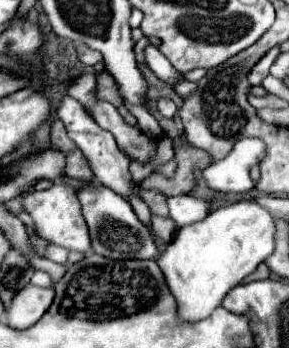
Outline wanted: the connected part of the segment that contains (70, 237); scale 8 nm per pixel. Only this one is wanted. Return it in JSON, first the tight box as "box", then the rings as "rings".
{"box":[22,183,90,253],"rings":[[[54,183],[50,189],[44,191],[30,191],[22,197],[22,207],[30,213],[34,219],[34,231],[40,239],[60,245],[68,251],[78,251],[78,253],[90,253],[90,237],[86,229],[86,221],[82,217],[80,201],[76,197],[76,191],[64,183]]]}

